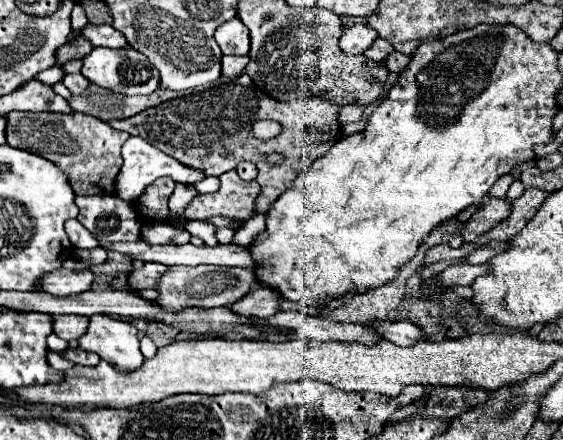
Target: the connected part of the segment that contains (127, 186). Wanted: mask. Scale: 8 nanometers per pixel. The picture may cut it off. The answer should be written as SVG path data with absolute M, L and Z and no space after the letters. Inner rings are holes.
M131 136L125 144L123 144L123 168L117 174L117 190L115 196L133 202L133 198L137 198L137 194L141 194L141 190L145 190L145 186L149 186L153 180L161 178L161 176L171 176L175 182L183 182L183 184L195 184L199 180L203 180L203 170L191 168L181 164L179 160L175 160L173 156L163 154L159 148L151 146L149 142L143 142L143 138L139 136Z

